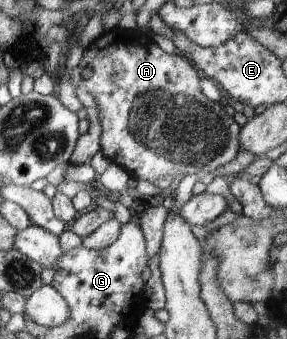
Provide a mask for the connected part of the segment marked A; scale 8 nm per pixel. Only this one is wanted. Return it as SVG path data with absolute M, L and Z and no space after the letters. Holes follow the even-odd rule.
M116 26L111 30L104 30L103 34L99 36L94 42L84 50L80 64L71 70L71 84L77 88L85 88L95 100L97 100L97 108L99 108L99 120L101 120L102 134L100 137L101 152L105 157L114 164L125 168L132 178L148 181L149 183L155 182L157 178L166 176L185 176L191 174L207 174L217 170L217 168L231 162L239 150L239 132L240 127L235 122L234 118L229 116L222 103L217 103L209 100L201 92L200 80L201 73L197 70L183 55L168 54L163 52L153 40L151 36L144 32L136 30L125 30ZM85 68L91 68L93 75L89 79L83 79L82 71Z

